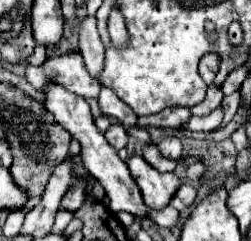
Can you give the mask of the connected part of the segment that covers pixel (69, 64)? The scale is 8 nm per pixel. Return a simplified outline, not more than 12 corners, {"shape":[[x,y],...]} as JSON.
{"shape":[[80,53],[26,65],[38,91],[58,83],[84,99],[98,97],[100,83],[86,71]]}

